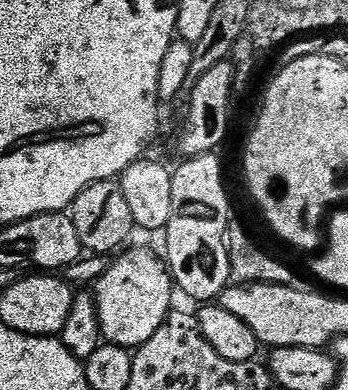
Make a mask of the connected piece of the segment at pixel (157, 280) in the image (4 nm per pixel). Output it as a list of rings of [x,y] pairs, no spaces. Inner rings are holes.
[[[128,250],[110,261],[105,275],[95,283],[95,297],[102,339],[110,346],[136,348],[159,332],[174,309],[175,283],[158,255],[157,259],[149,250]]]

